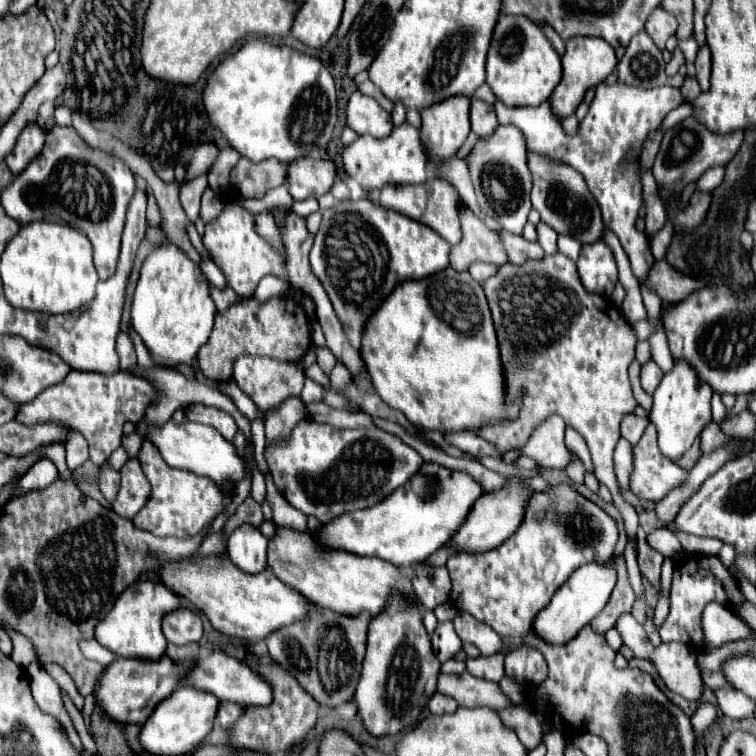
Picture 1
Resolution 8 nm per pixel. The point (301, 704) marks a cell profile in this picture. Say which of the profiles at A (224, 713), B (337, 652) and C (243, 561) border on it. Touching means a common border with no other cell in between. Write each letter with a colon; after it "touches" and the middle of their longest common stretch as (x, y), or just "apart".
A: touches (237, 719)
B: touches (298, 682)
C: apart

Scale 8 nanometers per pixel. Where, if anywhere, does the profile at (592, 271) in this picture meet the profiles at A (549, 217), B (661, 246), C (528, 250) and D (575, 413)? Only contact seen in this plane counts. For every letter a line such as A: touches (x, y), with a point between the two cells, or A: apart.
A: touches (592, 242)
B: apart
C: apart
D: touches (585, 287)

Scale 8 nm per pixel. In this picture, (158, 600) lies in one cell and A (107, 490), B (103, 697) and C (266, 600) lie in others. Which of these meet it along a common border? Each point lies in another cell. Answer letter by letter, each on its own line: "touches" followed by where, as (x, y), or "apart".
A: apart
B: touches (141, 659)
C: touches (170, 588)

